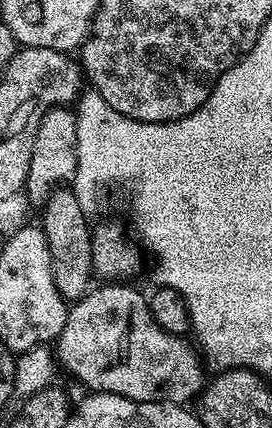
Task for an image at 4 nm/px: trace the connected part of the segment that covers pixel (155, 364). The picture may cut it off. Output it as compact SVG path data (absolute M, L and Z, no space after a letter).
M132 284L100 285L104 286L89 289L83 298L71 303L66 324L54 343L57 363L92 392L126 396L135 402L188 404L191 398L193 401L206 385L205 367L197 347L187 337L158 328L148 307L148 298L140 295Z

